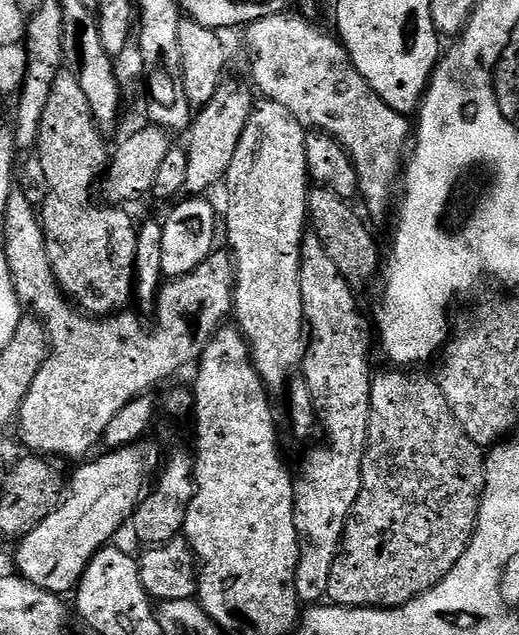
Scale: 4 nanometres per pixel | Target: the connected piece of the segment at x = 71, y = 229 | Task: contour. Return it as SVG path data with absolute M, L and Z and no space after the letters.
M70 70L59 71L58 76L52 82L52 94L48 94L48 106L44 106L44 118L40 118L40 130L38 131L38 142L36 145L36 159L40 162L40 166L44 166L44 178L48 178L46 203L41 205L40 219L42 221L46 245L48 246L48 262L52 262L52 270L54 271L54 277L56 278L58 287L62 289L63 293L65 293L83 313L89 314L94 318L106 318L111 314L121 313L123 309L125 309L122 307L128 302L131 303L134 293L134 263L136 262L136 242L138 241L139 229L139 225L137 223L134 224L133 218L126 213L129 211L123 210L118 206L101 206L102 208L94 208L93 202L90 201L90 191L92 191L93 188L95 191L100 177L108 168L108 148L106 152L105 139L107 140L107 137L98 127L98 123L92 118L90 107L88 106L88 98L84 98L84 90L80 90L80 82L78 81L77 75Z

